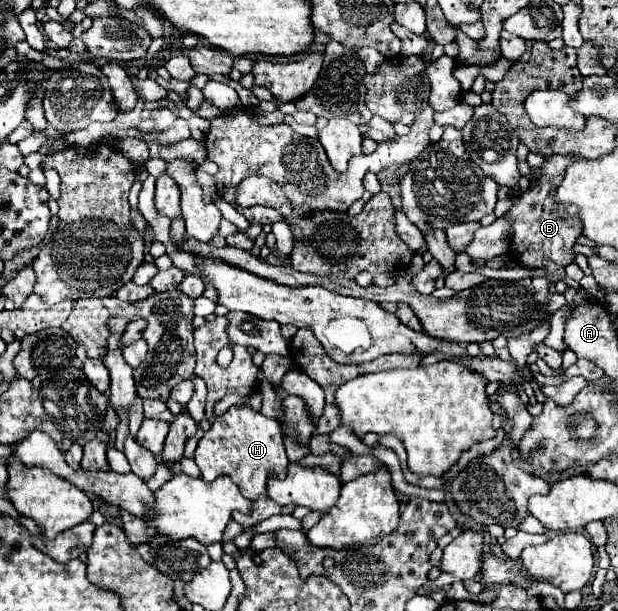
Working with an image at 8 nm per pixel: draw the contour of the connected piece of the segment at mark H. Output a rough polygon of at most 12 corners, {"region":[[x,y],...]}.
{"region":[[232,407],[198,441],[202,479],[228,475],[254,513],[286,515],[266,481],[288,467],[276,419]]}

